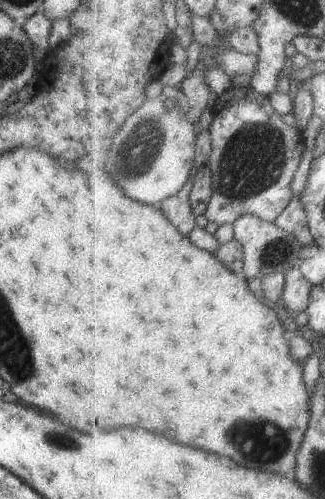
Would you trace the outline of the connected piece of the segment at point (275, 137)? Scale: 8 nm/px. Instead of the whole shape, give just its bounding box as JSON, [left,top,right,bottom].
[205,86,307,225]

